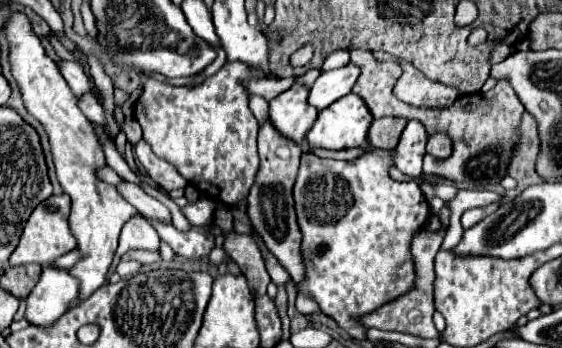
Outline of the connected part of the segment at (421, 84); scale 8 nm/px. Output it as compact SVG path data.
M375 51L373 57L377 61L397 61L403 69L403 75L399 77L399 81L393 87L393 93L397 99L411 103L411 105L419 105L419 107L431 107L431 109L443 109L453 105L453 101L459 97L457 89L451 89L443 83L435 83L429 81L421 71L417 71L411 63L401 61L391 57L385 51Z

